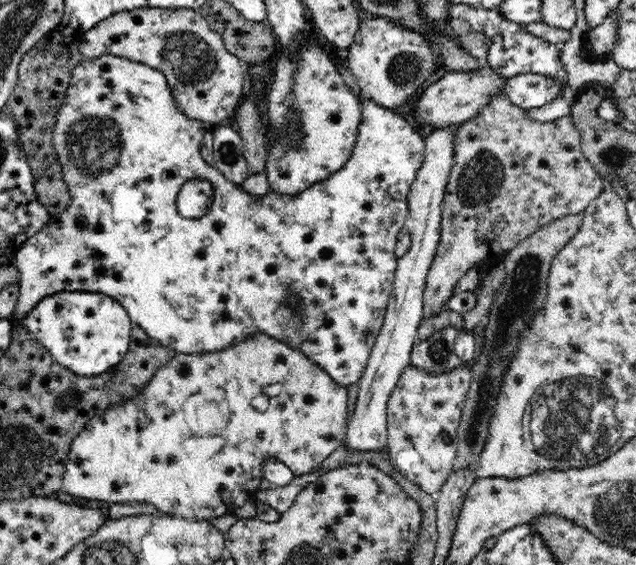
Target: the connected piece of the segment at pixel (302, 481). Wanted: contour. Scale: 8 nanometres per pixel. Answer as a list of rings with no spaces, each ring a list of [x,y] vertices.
[[[321,468],[313,470],[311,474],[295,476],[293,480],[285,487],[276,487],[270,490],[256,492],[256,500],[261,503],[267,503],[280,515],[284,514],[293,504],[299,493],[309,484],[317,482],[317,478],[322,474]]]

